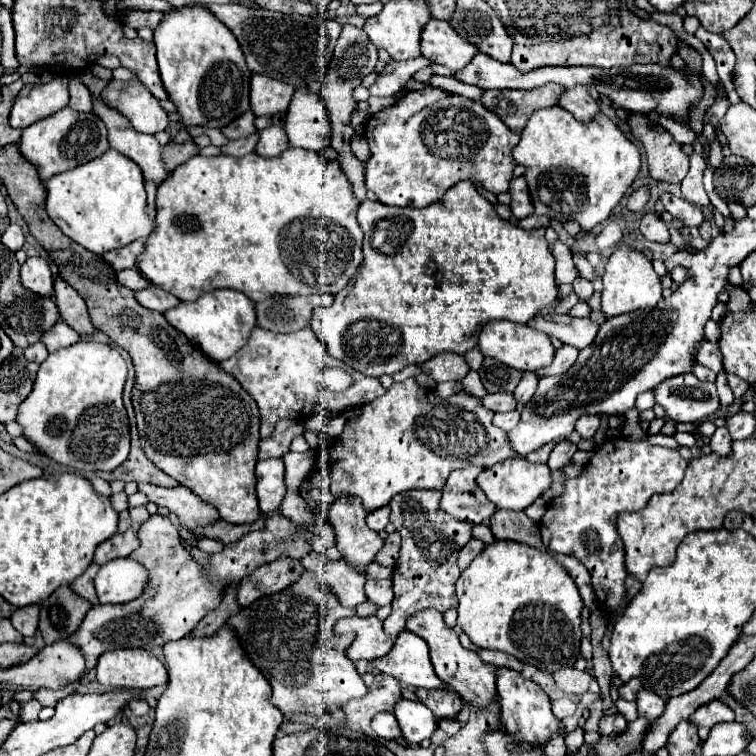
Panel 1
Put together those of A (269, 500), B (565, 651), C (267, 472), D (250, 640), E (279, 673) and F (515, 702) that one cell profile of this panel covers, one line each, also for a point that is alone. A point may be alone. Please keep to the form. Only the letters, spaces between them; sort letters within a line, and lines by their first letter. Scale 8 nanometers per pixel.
A C
B
D E
F

